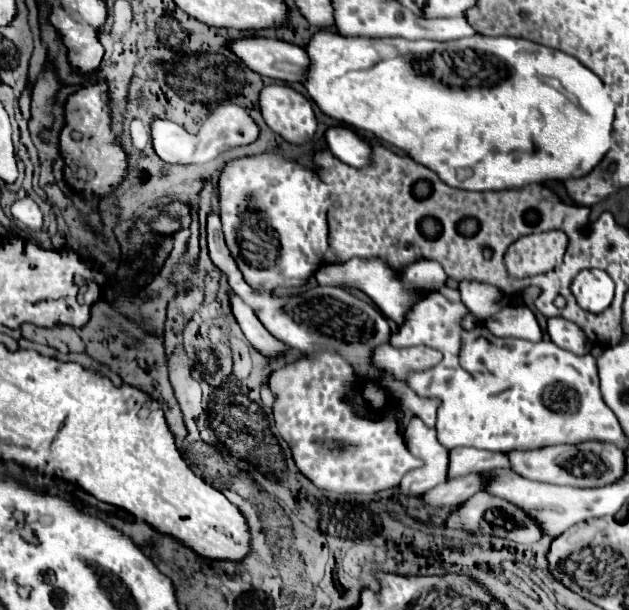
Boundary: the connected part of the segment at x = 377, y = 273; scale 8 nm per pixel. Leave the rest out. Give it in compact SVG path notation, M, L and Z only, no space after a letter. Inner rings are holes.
M350 258L350 262L346 262L344 266L322 266L322 270L316 270L318 284L348 286L348 288L362 290L366 296L372 298L372 302L382 310L382 314L394 320L398 326L406 320L406 314L414 308L414 304L418 304L420 300L424 300L434 292L440 292L440 288L446 284L446 278L448 276L444 274L442 266L426 258L424 260L420 258L420 262L414 262L414 266L408 266L408 270L400 274L388 270L384 262L376 262L374 258L370 260Z

